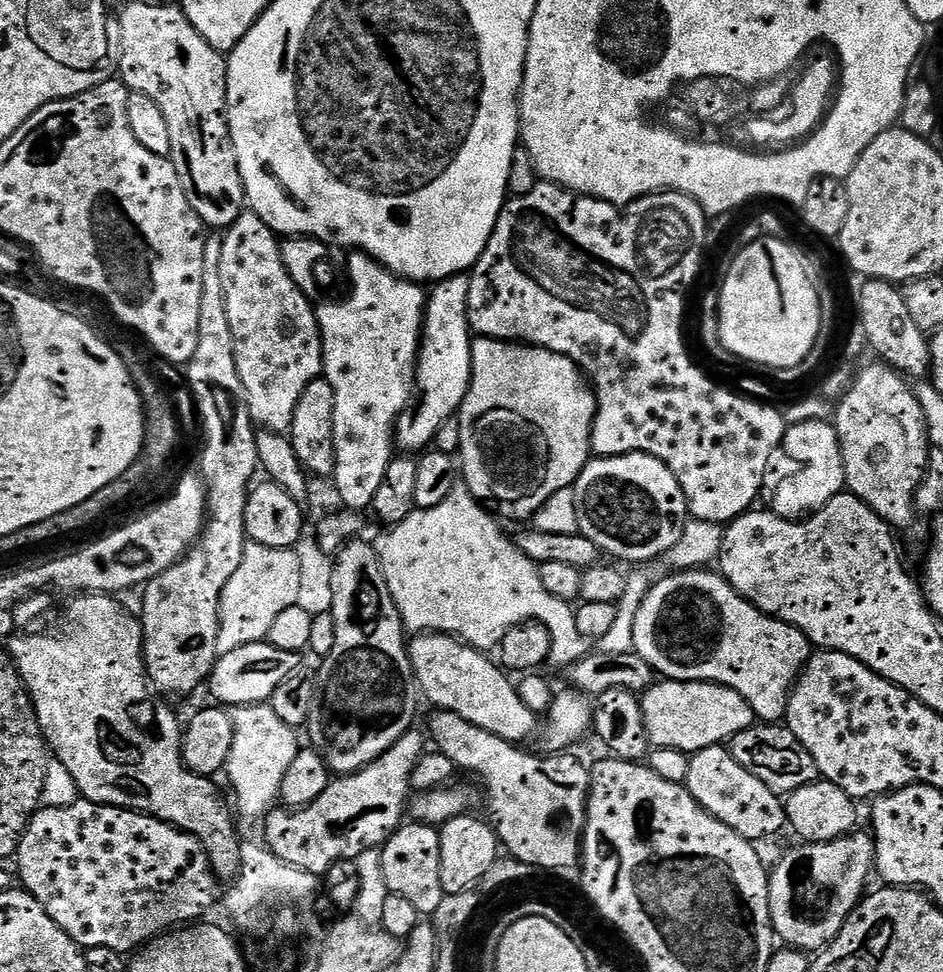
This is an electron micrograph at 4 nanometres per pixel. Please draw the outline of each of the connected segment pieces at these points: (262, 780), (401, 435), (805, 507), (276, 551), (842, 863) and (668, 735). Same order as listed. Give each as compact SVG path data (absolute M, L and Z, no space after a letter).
M245 704L232 712L234 722L234 746L230 748L230 758L226 769L226 777L236 791L236 800L240 803L240 812L248 820L263 821L272 811L280 795L280 787L286 778L286 770L290 770L290 762L299 754L302 744L296 741L297 729L291 728L268 704Z
M467 275L451 276L449 280L441 280L435 285L436 288L430 292L426 302L426 313L424 316L424 331L420 342L420 354L416 362L416 374L414 377L415 397L414 407L405 410L396 420L396 431L394 440L400 444L405 453L420 454L435 441L438 430L447 420L453 419L459 413L462 402L468 393L470 378L472 377L472 341L474 333L468 325L468 303L470 302L470 279Z
M808 420L789 424L784 434L782 446L786 452L788 450L792 459L800 463L800 478L796 478L792 482L796 489L793 490L792 496L788 496L784 500L785 510L783 509L783 511L785 513L815 513L845 491L844 463L842 462L842 450L835 423L828 420Z
M248 543L244 548L242 566L234 578L226 582L220 599L220 633L218 650L221 654L238 650L238 646L267 641L270 626L282 610L301 603L300 591L304 588L304 568L300 565L299 551L291 548L271 548Z
M853 831L847 836L822 842L821 844L801 843L801 848L792 848L771 869L768 878L770 890L770 912L772 929L787 947L805 954L816 954L831 944L832 939L842 930L850 914L858 907L866 895L864 887L868 884L868 875L873 875L876 867L876 842L867 831Z
M661 679L643 693L640 705L646 722L646 730L653 745L657 748L682 750L689 754L700 752L703 748L723 745L725 742L731 741L732 737L738 735L742 730L751 728L753 724L757 723L752 707L746 702L746 698L742 698L742 694L738 694L725 684L714 684L702 680Z

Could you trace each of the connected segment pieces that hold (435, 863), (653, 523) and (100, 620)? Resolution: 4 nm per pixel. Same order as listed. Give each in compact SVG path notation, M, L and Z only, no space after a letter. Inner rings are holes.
M419 822L401 823L379 852L380 876L391 895L407 898L424 918L431 917L439 908L445 907L439 827Z
M630 452L627 456L605 456L603 458L589 459L588 465L584 467L580 476L574 485L576 489L576 501L578 502L578 526L580 527L580 535L590 538L590 542L594 542L594 546L599 548L601 553L617 556L620 560L640 560L636 562L652 562L657 558L663 557L666 550L670 550L670 546L674 546L674 542L678 542L678 538L682 538L682 530L684 525L690 519L688 511L688 503L682 494L682 486L678 486L678 482L674 478L674 474L670 474L670 470L661 460L656 460L652 456L646 456L643 452Z
M80 594L69 600L72 601L53 632L28 632L6 644L36 708L40 731L55 759L70 770L77 793L83 799L115 808L130 808L164 820L181 832L189 832L202 842L215 872L235 873L240 866L240 852L232 852L230 833L220 833L220 820L228 824L232 816L228 812L220 816L217 781L194 774L184 765L184 755L180 753L182 720L180 724L175 710L167 704L169 701L158 695L148 679L148 667L144 665L144 627L140 625L139 615L123 608L112 594Z

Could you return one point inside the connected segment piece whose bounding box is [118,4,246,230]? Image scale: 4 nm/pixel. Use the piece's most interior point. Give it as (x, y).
(160, 53)

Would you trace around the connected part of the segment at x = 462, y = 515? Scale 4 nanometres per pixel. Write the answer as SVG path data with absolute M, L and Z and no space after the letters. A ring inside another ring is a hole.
M458 486L450 494L450 498L446 498L446 502L442 502L442 506L434 506L433 508L417 508L415 512L411 512L407 518L400 524L391 525L387 529L388 532L380 541L375 541L374 547L382 570L386 574L386 586L390 586L390 594L394 598L394 602L398 606L400 616L404 620L405 629L411 630L416 634L426 632L447 632L449 636L458 636L466 644L471 644L474 648L481 650L499 649L502 638L506 638L506 634L514 626L518 626L527 620L540 620L550 630L552 638L552 658L551 667L567 670L572 665L578 663L590 651L590 641L582 634L582 630L578 630L576 625L576 613L573 605L567 600L559 600L554 598L554 594L546 591L546 586L542 586L542 578L540 570L535 560L530 559L524 551L521 550L519 543L515 539L512 540L506 533L500 529L501 521L489 509L485 508L480 501L475 500L464 486Z

